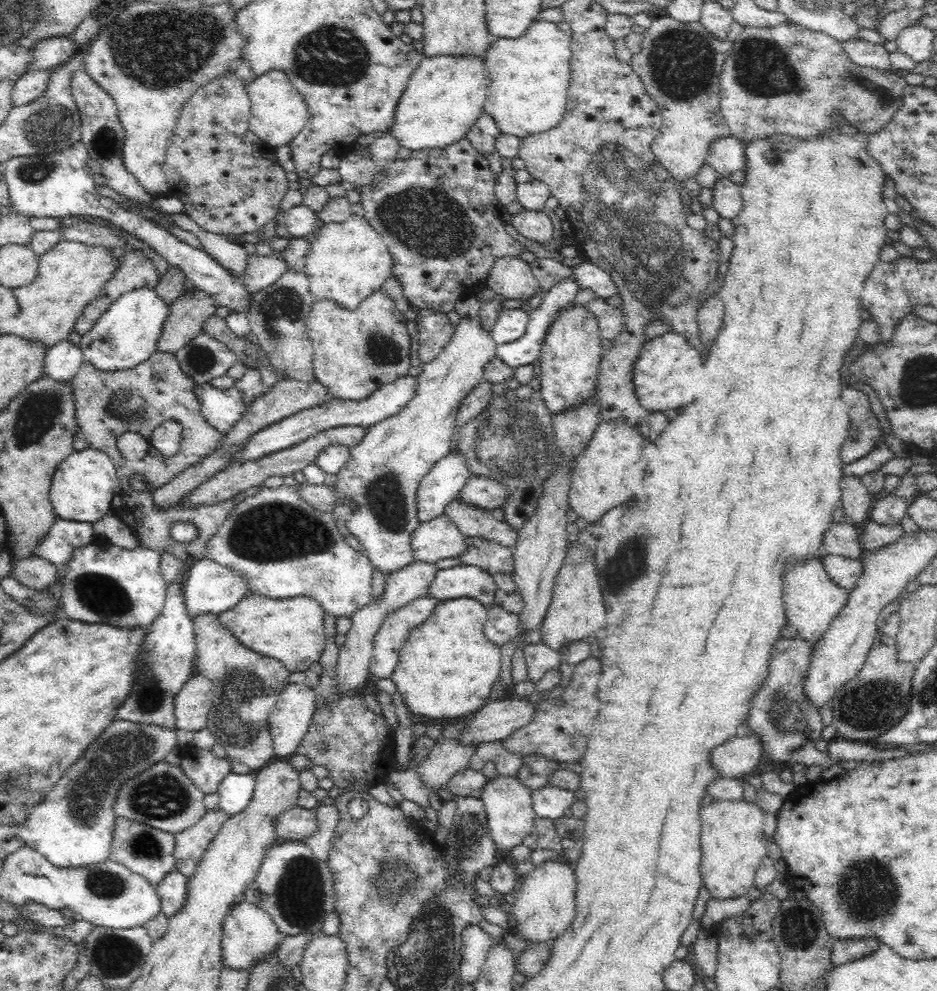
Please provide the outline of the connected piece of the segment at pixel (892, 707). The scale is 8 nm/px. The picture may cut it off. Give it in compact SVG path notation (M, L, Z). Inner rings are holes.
M876 643L856 678L844 684L830 702L836 737L869 743L892 728L908 712L916 666L897 659L897 645Z

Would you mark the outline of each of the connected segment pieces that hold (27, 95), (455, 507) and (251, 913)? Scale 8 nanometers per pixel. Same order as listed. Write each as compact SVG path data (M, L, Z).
M46 68L46 70L32 70L20 76L11 94L12 106L24 106L35 98L41 97L53 72L54 68Z
M458 498L451 500L444 507L444 515L458 527L462 537L484 538L488 541L513 548L518 539L516 530L513 530L505 522L495 520L486 509L479 509L458 501Z
M246 901L236 904L222 923L222 953L223 966L234 970L247 971L268 953L277 952L282 944L283 934L272 921L268 913Z

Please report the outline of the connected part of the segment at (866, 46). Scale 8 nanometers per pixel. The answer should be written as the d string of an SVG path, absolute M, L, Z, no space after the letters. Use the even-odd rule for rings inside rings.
M846 40L842 43L846 55L853 64L861 67L872 67L886 71L896 71L891 66L889 52L880 44L872 44L866 40Z

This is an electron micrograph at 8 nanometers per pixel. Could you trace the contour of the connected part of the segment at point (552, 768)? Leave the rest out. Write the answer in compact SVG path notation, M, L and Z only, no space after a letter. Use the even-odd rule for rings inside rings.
M527 754L523 756L522 766L518 769L516 777L536 790L548 785L550 776L559 769L558 761L552 761L540 754Z

